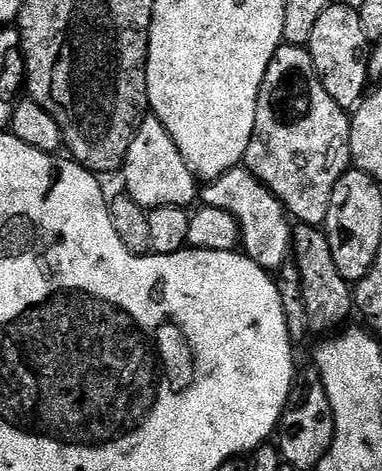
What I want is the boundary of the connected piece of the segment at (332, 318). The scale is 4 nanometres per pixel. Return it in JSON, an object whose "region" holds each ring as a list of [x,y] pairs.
{"region":[[[306,225],[296,226],[291,233],[291,249],[295,268],[301,273],[308,328],[312,332],[327,331],[323,333],[342,328],[348,322],[346,319],[353,315],[353,287],[345,281],[345,277],[341,277],[341,273],[337,273],[326,230]]]}

